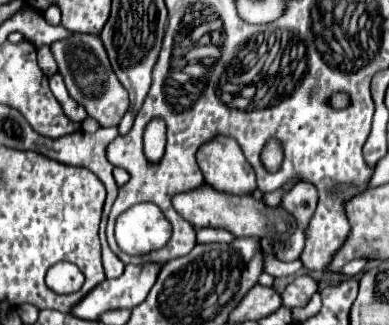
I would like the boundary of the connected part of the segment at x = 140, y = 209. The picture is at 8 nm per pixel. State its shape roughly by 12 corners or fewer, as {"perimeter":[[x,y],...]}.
{"perimeter":[[154,204],[116,220],[118,246],[132,256],[162,248],[170,222]]}

